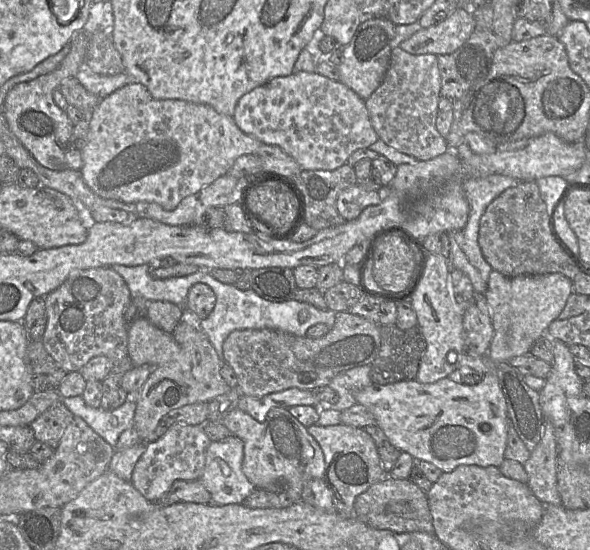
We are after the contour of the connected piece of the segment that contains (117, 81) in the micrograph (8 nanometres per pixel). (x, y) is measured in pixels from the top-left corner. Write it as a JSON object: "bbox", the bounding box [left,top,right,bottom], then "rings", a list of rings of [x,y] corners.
{"bbox":[75,66,137,99],"rings":[[[84,66],[79,69],[75,77],[87,91],[101,99],[127,84],[137,82],[126,72],[116,75],[100,75]]]}

